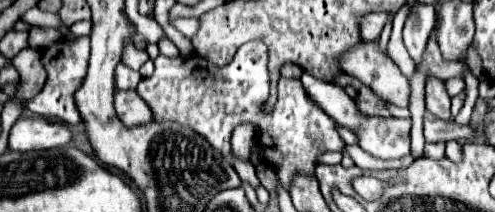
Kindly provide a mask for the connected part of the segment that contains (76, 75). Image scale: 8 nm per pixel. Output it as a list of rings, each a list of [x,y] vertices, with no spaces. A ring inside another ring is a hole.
[[[78,36],[74,40],[58,40],[54,44],[50,44],[48,48],[42,50],[42,66],[48,72],[46,84],[44,88],[32,98],[26,100],[24,106],[48,120],[56,120],[56,122],[66,122],[66,124],[78,124],[80,122],[80,114],[74,106],[74,92],[76,88],[82,84],[84,76],[86,76],[86,66],[88,66],[88,56],[90,56],[90,38],[88,36]]]

